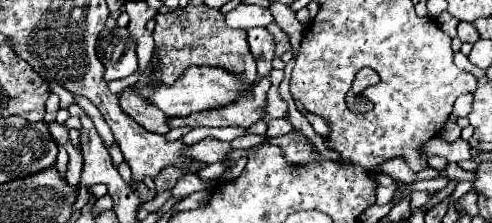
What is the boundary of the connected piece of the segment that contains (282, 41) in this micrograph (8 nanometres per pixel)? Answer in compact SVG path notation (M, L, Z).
M272 22L272 24L268 26L268 32L274 36L274 42L276 42L276 56L282 56L284 52L290 50L290 36L288 36L276 22Z

